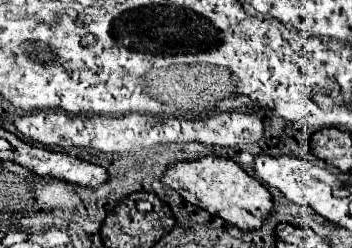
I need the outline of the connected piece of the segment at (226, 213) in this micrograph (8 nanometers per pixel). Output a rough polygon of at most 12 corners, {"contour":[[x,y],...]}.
{"contour":[[206,156],[162,176],[190,204],[244,232],[274,212],[266,186]]}

